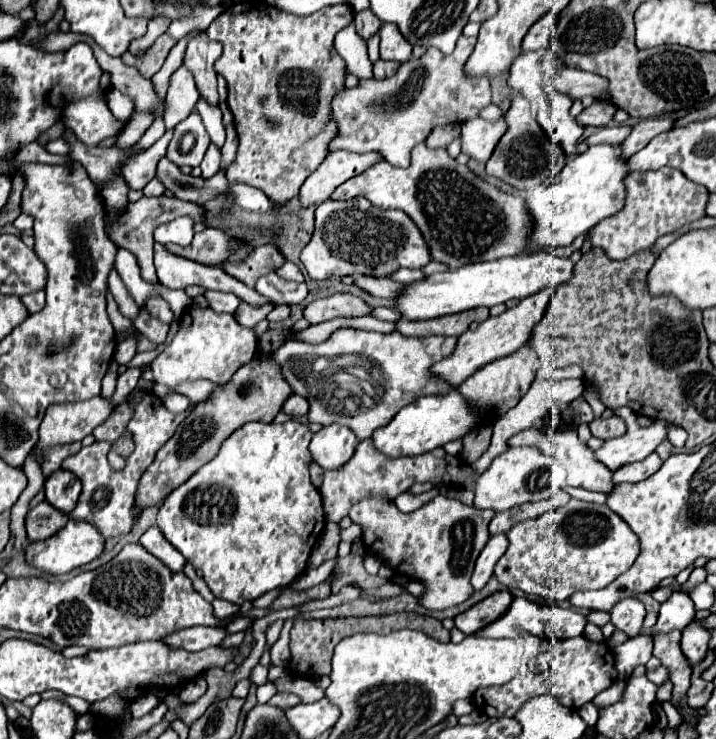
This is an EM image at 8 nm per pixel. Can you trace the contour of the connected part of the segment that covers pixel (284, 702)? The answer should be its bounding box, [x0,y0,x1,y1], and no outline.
[268,692,300,708]

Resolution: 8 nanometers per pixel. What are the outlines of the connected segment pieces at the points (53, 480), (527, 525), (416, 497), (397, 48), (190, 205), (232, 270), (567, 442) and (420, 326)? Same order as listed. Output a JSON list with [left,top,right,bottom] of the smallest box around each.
[[44,470,82,514],[494,500,640,602],[396,488,436,512],[380,24,412,64],[104,196,204,283],[220,244,284,288],[550,428,614,494],[398,308,488,336]]

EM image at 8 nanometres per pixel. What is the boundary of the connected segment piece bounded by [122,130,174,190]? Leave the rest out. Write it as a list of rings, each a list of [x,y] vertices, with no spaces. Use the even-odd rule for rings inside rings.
[[[166,130],[164,136],[158,140],[160,152],[154,148],[148,148],[146,152],[132,156],[130,160],[126,160],[126,164],[122,164],[122,176],[132,190],[142,190],[154,178],[154,168],[158,166],[158,160],[166,156],[166,148],[172,140],[172,132],[174,130]]]

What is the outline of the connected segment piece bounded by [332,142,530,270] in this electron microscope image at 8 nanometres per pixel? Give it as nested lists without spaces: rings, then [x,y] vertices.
[[[424,142],[412,150],[410,168],[394,168],[388,162],[376,162],[372,168],[346,180],[332,192],[332,200],[350,200],[354,196],[366,196],[374,206],[380,206],[384,210],[404,210],[420,228],[426,244],[430,246],[432,260],[448,264],[452,270],[472,262],[522,254],[522,248],[526,248],[526,236],[530,234],[530,212],[526,212],[526,202],[520,196],[498,190],[496,186],[478,178],[468,166],[458,164],[446,148],[428,148]]]

